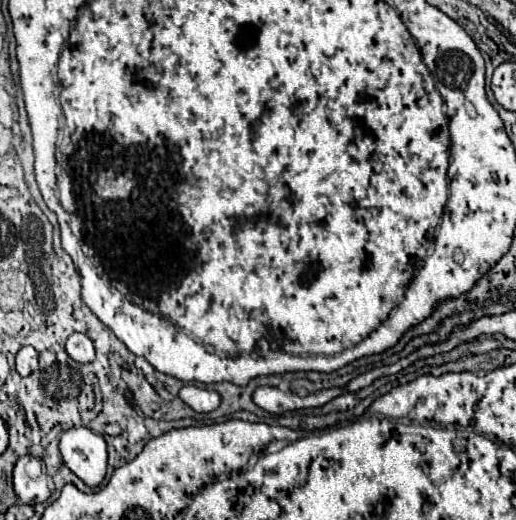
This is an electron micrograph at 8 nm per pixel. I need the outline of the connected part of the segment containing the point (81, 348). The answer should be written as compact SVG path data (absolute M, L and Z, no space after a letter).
M72 333L66 341L66 351L76 363L94 361L94 343L84 333Z

